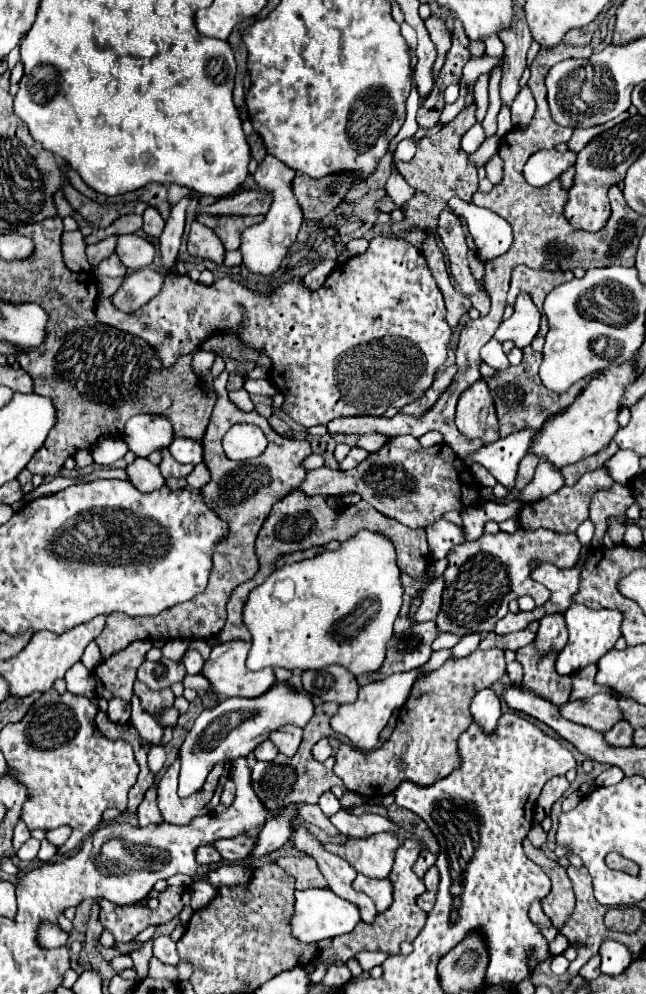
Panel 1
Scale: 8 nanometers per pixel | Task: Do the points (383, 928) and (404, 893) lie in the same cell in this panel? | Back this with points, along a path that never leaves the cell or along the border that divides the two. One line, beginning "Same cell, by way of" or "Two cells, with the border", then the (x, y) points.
Same cell, by way of (386, 927)

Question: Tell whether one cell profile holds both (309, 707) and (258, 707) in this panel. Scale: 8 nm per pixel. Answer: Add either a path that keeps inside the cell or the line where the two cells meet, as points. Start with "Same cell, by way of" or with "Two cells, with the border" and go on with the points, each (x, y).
Same cell, by way of (283, 708)

